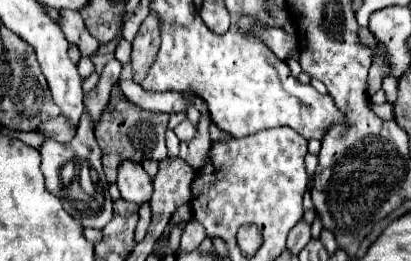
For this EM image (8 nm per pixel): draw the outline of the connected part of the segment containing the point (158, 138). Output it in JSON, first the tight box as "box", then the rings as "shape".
{"box":[94,102,168,182],"shape":[[[110,102],[108,108],[104,108],[98,124],[94,126],[96,140],[102,148],[102,166],[108,182],[116,180],[116,168],[120,160],[164,160],[166,158],[166,124],[168,124],[168,114],[164,112],[150,112],[144,110],[132,102]]]}

